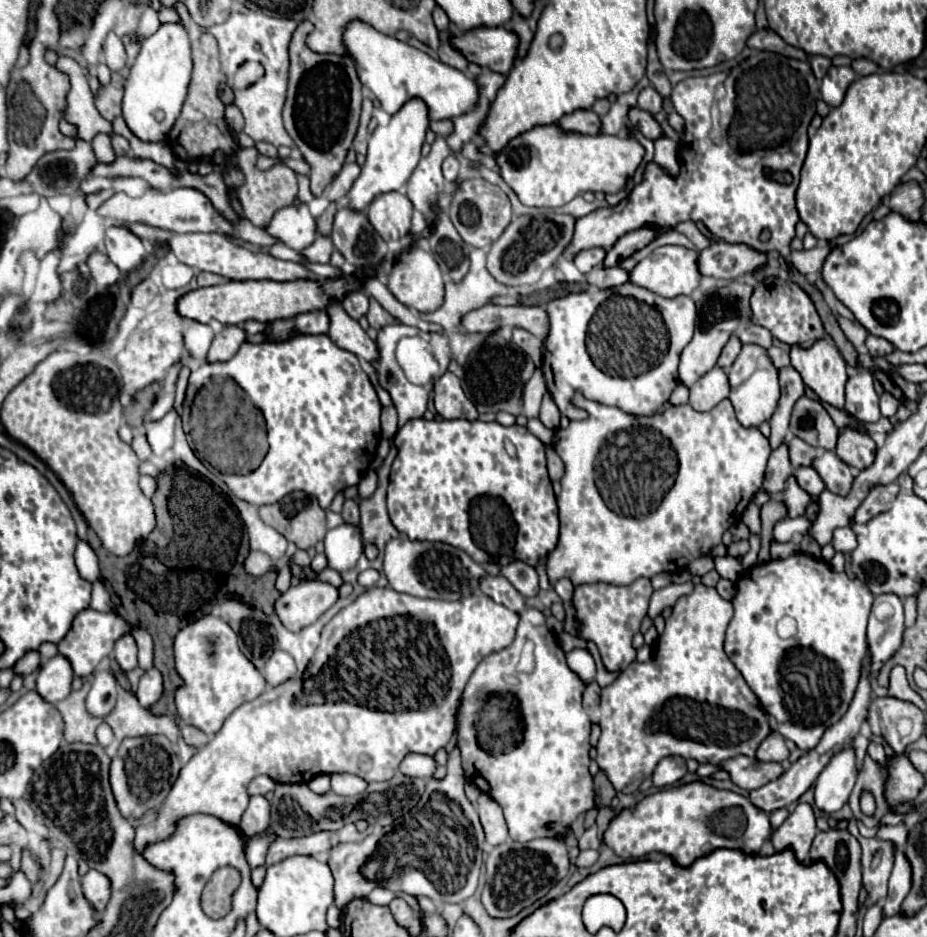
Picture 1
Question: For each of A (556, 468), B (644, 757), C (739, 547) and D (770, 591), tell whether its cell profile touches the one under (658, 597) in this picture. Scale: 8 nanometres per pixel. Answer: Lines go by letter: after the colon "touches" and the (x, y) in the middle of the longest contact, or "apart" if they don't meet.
A: apart
B: touches (678, 599)
C: apart
D: apart

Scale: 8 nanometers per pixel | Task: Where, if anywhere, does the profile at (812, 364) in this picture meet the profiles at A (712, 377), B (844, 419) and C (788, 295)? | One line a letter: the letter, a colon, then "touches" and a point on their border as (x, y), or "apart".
A: apart
B: touches (832, 405)
C: touches (807, 347)

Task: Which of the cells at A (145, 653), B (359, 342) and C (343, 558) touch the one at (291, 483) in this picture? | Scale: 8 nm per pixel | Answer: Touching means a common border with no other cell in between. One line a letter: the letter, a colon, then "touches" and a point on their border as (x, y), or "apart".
A: apart
B: touches (344, 349)
C: apart

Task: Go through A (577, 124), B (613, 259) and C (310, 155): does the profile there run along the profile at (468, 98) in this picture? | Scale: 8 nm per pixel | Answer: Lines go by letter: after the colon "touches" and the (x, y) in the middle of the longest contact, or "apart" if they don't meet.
A: apart
B: apart
C: touches (357, 71)

